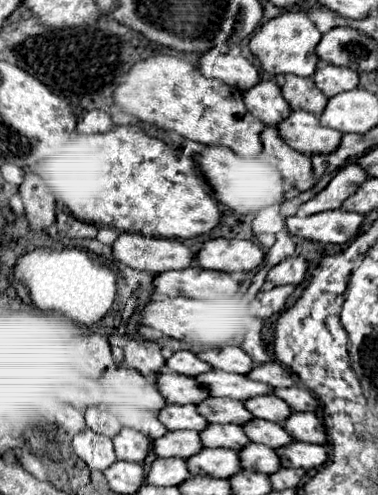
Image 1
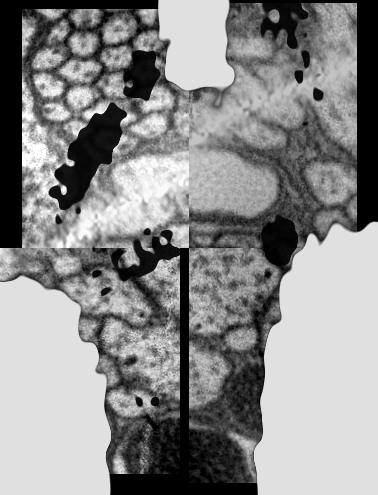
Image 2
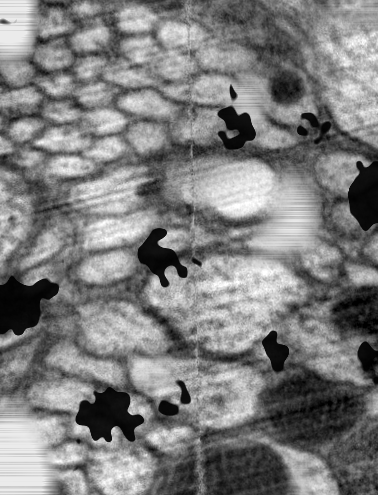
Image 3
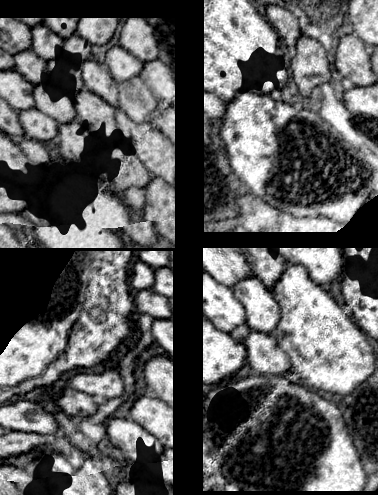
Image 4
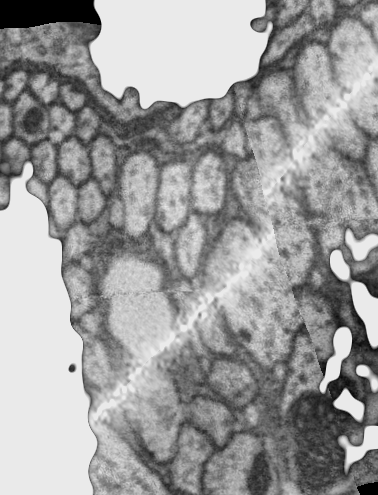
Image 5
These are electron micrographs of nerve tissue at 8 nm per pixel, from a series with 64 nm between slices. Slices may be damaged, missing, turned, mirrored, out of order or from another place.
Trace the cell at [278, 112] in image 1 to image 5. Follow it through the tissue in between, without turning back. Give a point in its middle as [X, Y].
[350, 139]

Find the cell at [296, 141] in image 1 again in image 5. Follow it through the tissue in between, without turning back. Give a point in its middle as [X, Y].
[316, 84]

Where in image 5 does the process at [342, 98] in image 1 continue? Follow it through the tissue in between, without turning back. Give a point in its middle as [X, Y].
[354, 51]

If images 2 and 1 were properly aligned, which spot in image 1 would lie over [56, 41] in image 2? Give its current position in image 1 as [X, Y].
[298, 473]

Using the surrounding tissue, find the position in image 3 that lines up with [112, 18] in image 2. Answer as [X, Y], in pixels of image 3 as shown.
[53, 47]

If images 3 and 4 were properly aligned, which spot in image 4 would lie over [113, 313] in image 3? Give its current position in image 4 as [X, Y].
[91, 482]

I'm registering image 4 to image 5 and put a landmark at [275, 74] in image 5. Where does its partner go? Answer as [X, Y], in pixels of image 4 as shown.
[36, 451]

